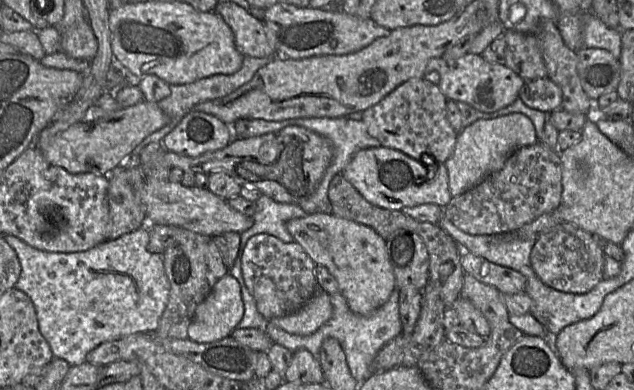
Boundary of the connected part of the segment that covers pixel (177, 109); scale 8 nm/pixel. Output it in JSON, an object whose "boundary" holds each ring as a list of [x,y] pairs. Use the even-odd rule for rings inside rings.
{"boundary":[[[244,57],[241,68],[232,74],[216,74],[209,77],[199,79],[192,83],[170,85],[170,94],[157,104],[159,108],[167,115],[168,123],[161,129],[148,135],[140,144],[142,148],[146,147],[152,141],[168,134],[180,120],[193,109],[193,107],[201,102],[224,97],[235,91],[245,83],[251,80],[254,74],[263,66],[268,64],[273,58],[266,57]]]}

